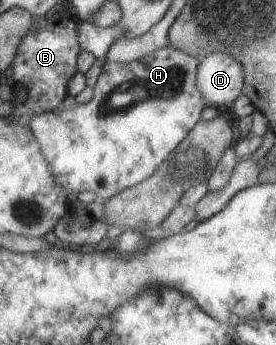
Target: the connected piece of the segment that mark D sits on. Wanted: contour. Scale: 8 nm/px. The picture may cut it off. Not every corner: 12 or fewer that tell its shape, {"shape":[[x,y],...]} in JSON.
{"shape":[[211,53],[196,68],[206,106],[242,94],[243,71],[229,53]]}

